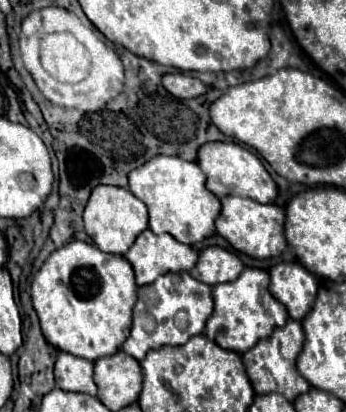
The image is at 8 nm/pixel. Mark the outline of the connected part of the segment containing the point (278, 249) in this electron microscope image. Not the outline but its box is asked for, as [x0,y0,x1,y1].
[217,196,287,260]

